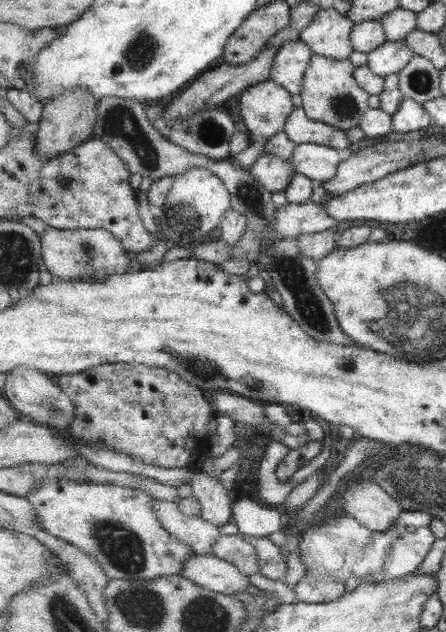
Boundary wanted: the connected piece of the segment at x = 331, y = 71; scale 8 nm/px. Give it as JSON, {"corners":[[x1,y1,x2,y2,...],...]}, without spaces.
{"corners":[[314,55,305,74,304,88,301,92,304,111,308,118,323,122,340,130,350,130,359,126,362,117,368,110,370,93,358,84,355,79,353,61,332,59,327,56]]}

